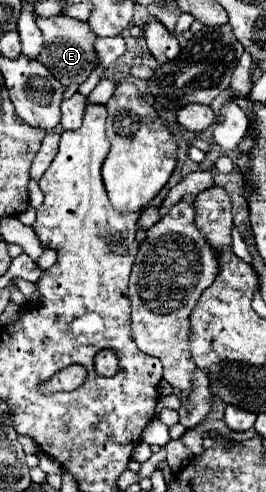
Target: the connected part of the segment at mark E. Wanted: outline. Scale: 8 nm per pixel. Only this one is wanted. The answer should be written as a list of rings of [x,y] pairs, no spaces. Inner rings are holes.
[[[53,16],[53,18],[37,18],[37,26],[45,38],[45,50],[39,54],[39,62],[49,68],[49,72],[67,88],[69,84],[83,84],[93,68],[97,68],[97,52],[93,52],[95,32],[87,22],[81,22],[71,16]]]

